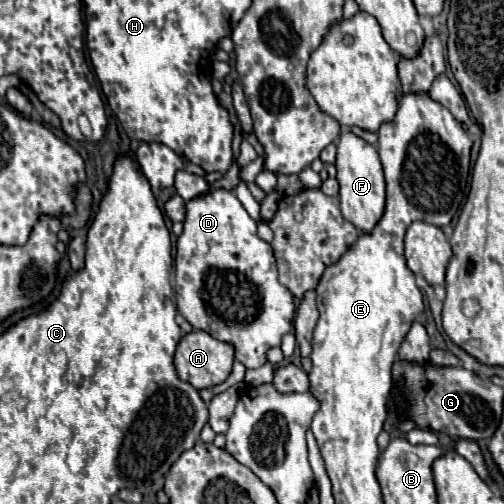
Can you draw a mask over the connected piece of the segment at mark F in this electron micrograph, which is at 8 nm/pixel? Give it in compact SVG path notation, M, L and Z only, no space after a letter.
M342 131L338 139L338 155L336 155L336 169L338 169L338 183L340 183L340 209L342 215L356 225L358 231L370 231L376 221L380 221L384 213L386 201L386 187L384 187L384 173L378 151L374 145L366 143L352 131Z

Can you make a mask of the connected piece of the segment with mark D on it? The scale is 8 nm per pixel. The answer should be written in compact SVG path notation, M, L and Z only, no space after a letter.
M212 189L210 193L186 203L184 233L176 241L174 295L178 311L190 321L190 325L212 333L220 341L232 343L236 347L236 359L246 369L258 369L264 365L266 351L280 345L282 335L292 331L292 317L296 311L294 297L278 281L272 247L256 235L256 221L246 213L232 191Z

